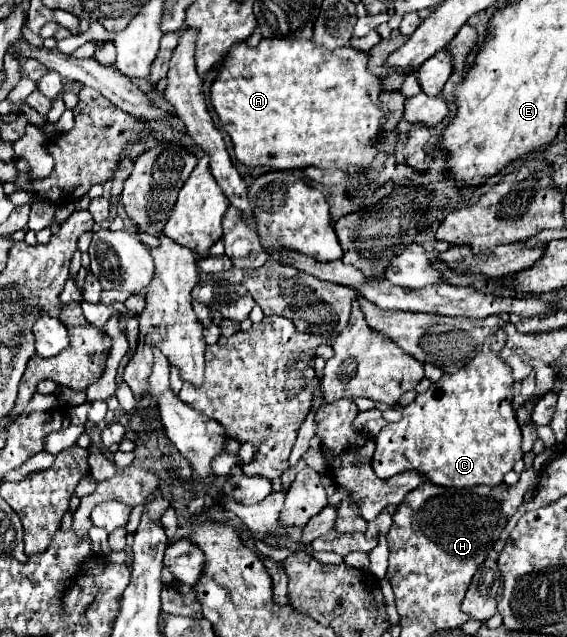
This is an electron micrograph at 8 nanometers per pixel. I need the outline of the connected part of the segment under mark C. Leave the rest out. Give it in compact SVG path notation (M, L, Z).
M505 331L491 335L481 353L471 361L471 367L465 367L457 373L443 375L435 381L425 393L403 407L403 419L399 423L389 423L375 437L377 449L373 455L373 471L379 479L389 479L403 471L417 471L427 481L443 487L475 487L475 485L499 485L503 475L509 473L515 461L523 459L521 449L521 427L513 411L513 375L509 365L499 357L499 351L505 347Z

